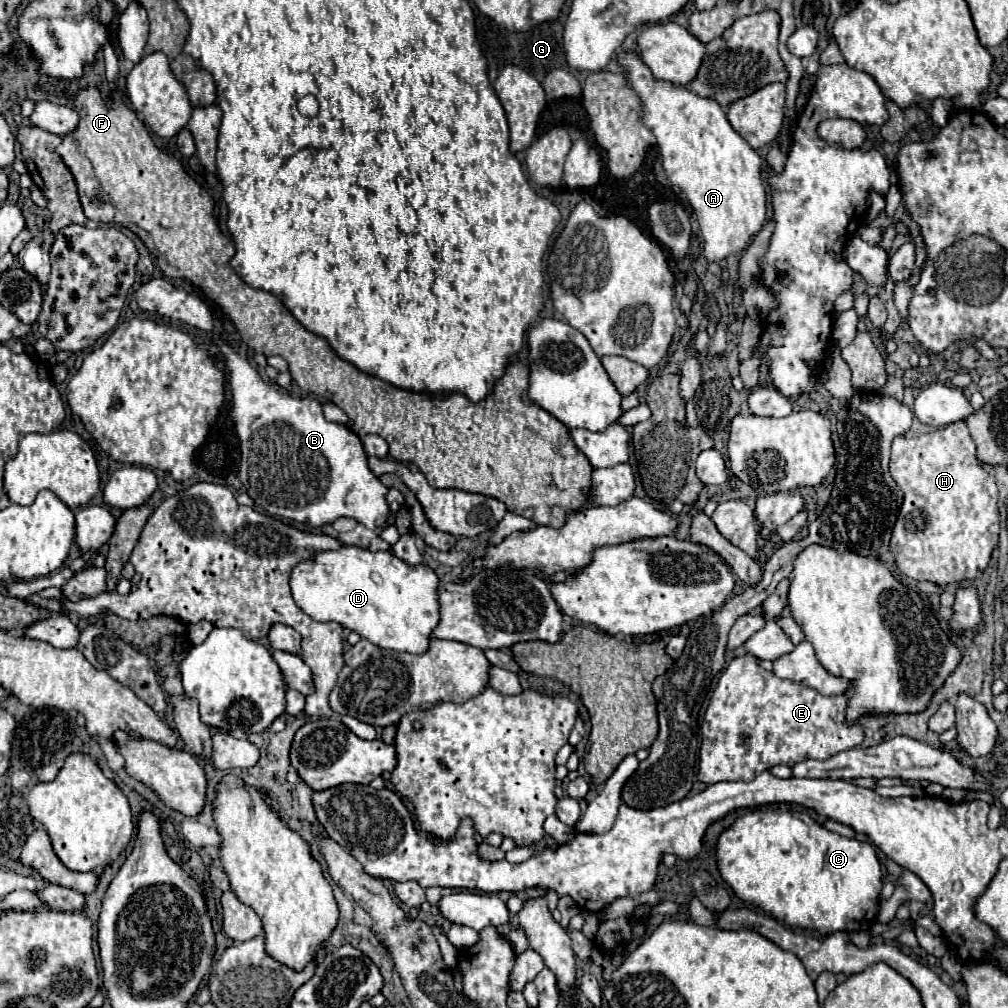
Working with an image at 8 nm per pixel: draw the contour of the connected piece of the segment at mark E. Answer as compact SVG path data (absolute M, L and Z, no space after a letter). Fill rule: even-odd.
M753 655L735 657L717 679L717 687L705 711L701 725L701 751L699 751L699 781L711 785L719 781L751 781L759 773L769 771L773 765L793 767L805 759L827 759L835 753L855 749L863 741L861 725L845 723L845 695L825 697L815 689L803 687L801 683L775 677L771 671L765 671L757 665Z

